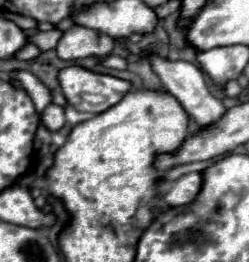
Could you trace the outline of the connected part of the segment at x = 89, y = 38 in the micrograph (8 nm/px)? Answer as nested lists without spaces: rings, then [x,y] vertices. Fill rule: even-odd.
[[[74,24],[58,40],[56,52],[62,60],[80,60],[86,56],[108,56],[114,48],[114,40],[96,30]]]

